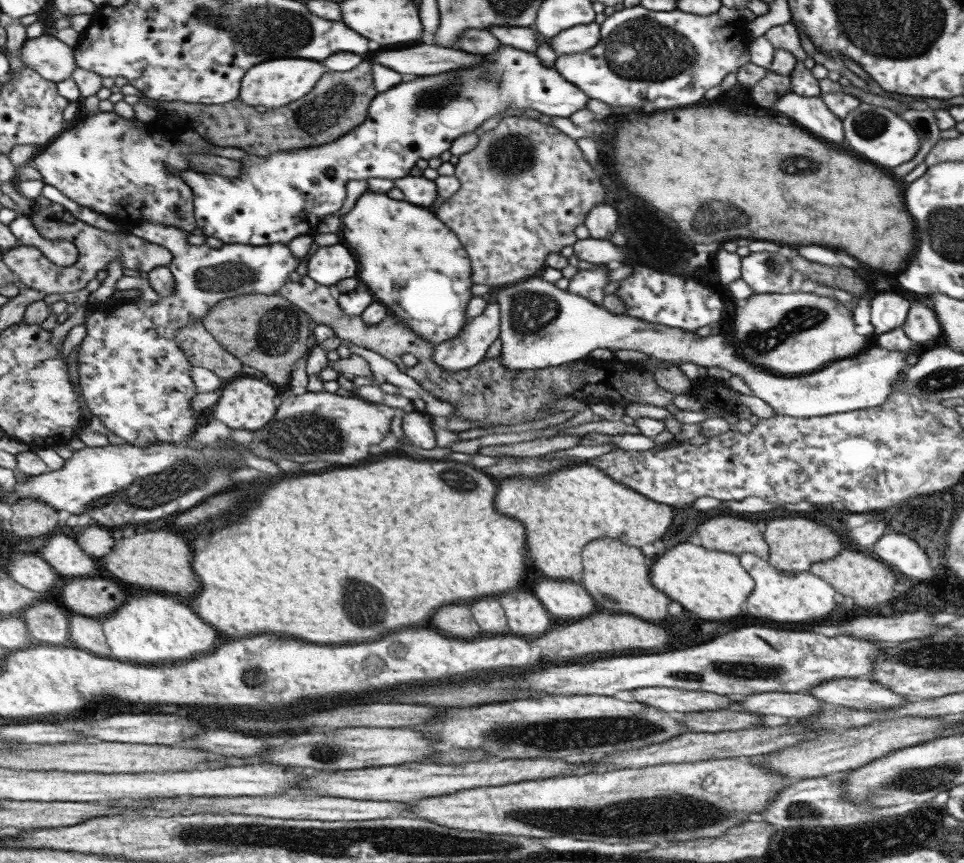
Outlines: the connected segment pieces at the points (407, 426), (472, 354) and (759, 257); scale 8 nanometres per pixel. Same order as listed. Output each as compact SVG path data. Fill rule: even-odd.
M416 410L405 412L401 420L401 428L409 444L425 450L434 448L436 443L434 430L429 424L430 417Z
M487 303L481 314L470 318L455 338L434 346L432 359L449 372L471 369L484 358L487 349L498 335L498 306Z
M781 246L774 252L750 252L740 258L740 277L752 294L790 292L789 278L794 271L790 258L798 253L791 246Z

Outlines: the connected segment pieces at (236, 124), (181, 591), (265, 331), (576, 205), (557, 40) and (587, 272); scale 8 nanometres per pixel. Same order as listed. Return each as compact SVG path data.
M361 62L349 72L326 71L309 95L285 107L267 108L266 112L257 112L254 107L238 99L218 105L160 101L158 108L161 118L166 115L174 120L187 120L184 127L194 129L202 138L209 139L217 146L234 146L263 157L275 152L291 152L334 142L366 120L375 95L371 66L369 62Z
M149 530L145 534L137 534L133 538L121 538L115 548L103 558L107 570L129 584L137 584L141 588L149 588L155 592L169 592L179 596L193 596L202 589L199 575L193 572L193 552L187 542L171 534L169 530Z
M259 293L218 302L211 309L209 316L203 319L203 324L229 353L235 352L234 356L239 356L244 365L257 368L272 383L279 385L287 385L291 381L295 362L308 356L311 350L310 337L314 330L311 316L303 309L294 306L285 296Z
M510 116L501 118L491 131L478 131L478 142L471 151L461 154L459 160L454 165L453 176L460 182L460 187L457 192L454 192L448 199L445 199L436 210L433 212L462 244L464 251L467 253L467 258L470 262L470 281L472 284L487 284L492 285L509 285L517 281L533 277L533 274L544 264L546 256L551 253L559 253L563 246L572 246L577 240L573 235L573 229L577 224L583 224L585 215L589 209L596 204L602 202L605 196L604 186L599 183L597 172L587 164L587 161L581 157L581 151L575 140L567 136L563 131L555 128L553 125L543 124L531 118L517 118Z
M593 21L562 30L550 37L550 48L557 56L585 52L597 44L599 29Z
M592 267L591 269L579 269L568 282L567 290L590 300L599 305L604 297L603 288L608 283L607 273L604 267Z

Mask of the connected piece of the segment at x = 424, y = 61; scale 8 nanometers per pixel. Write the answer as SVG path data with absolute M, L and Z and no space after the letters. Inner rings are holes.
M413 44L415 48L407 50L379 50L375 52L375 62L389 68L391 72L399 74L413 74L413 76L429 76L439 72L449 72L458 68L482 65L482 55L468 54L453 48L439 48L439 46L425 46Z

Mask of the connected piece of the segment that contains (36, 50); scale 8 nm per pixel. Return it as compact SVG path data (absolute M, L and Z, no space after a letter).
M49 34L28 39L20 56L27 67L57 84L71 78L78 67L75 47Z

